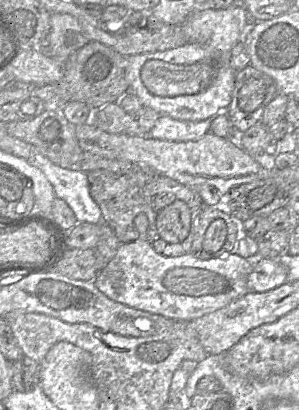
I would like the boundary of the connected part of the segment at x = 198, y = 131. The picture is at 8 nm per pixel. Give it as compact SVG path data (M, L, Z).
M161 115L148 135L154 139L171 142L196 141L210 132L211 121L212 119L184 121Z

